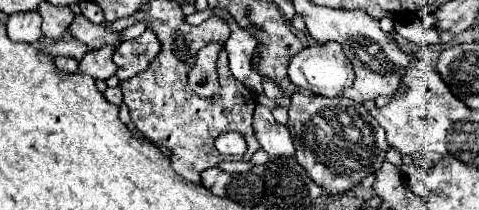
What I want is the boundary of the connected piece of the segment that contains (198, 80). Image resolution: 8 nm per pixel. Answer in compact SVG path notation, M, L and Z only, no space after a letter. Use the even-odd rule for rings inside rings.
M210 43L198 51L196 65L188 73L188 87L202 99L210 99L218 95L220 83L218 83L218 73L216 73L216 59L218 53L224 49L224 45Z

